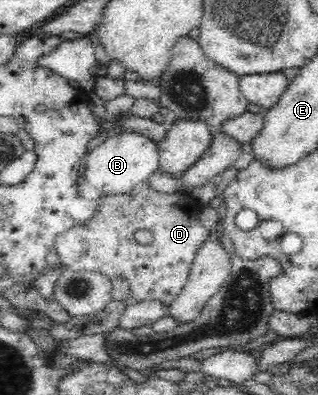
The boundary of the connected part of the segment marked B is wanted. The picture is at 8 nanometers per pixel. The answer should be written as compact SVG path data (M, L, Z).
M126 130L122 134L111 136L86 153L86 158L82 161L85 171L81 184L90 195L97 197L127 194L135 186L145 182L158 168L158 152L156 142L141 133Z

